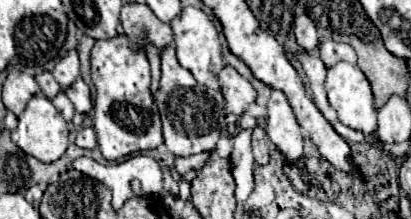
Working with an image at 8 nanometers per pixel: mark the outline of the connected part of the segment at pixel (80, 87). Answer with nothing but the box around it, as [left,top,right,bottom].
[65,78,93,114]

